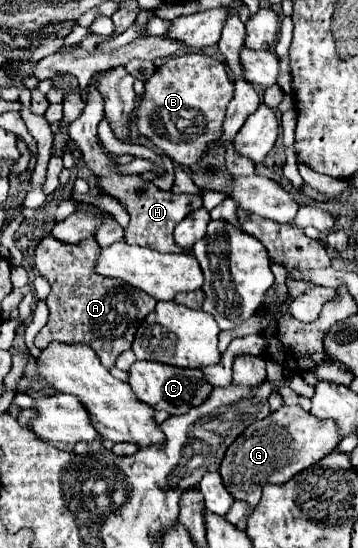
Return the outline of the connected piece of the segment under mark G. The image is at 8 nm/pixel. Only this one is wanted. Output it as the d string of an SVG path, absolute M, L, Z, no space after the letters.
M282 406L262 422L254 422L242 432L226 450L220 464L220 476L234 500L242 500L248 508L256 508L260 500L260 488L264 484L284 484L294 474L310 468L326 454L330 454L340 442L338 426L334 422L318 420L304 412L300 406Z

